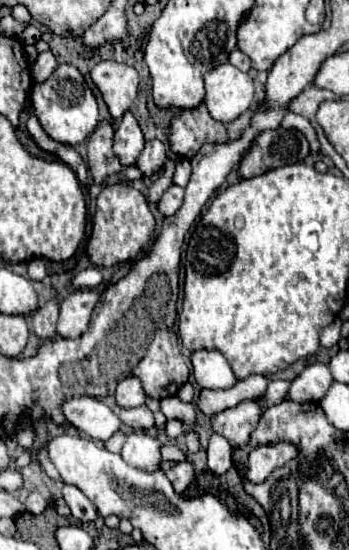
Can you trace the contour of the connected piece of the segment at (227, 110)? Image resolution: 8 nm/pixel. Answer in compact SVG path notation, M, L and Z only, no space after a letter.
M221 64L205 74L205 104L209 114L219 122L233 122L249 110L255 86L249 74L235 66Z

